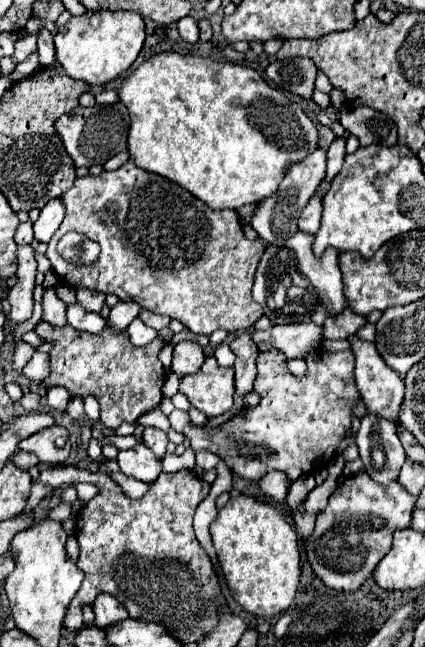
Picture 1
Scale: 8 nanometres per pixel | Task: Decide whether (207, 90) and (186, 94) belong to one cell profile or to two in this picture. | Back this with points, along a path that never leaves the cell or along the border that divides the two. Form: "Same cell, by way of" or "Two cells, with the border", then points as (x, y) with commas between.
Same cell, by way of (202, 86)

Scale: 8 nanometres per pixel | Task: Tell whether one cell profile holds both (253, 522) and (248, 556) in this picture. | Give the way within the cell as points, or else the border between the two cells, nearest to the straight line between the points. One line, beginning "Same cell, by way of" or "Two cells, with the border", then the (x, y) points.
Same cell, by way of (254, 539)

